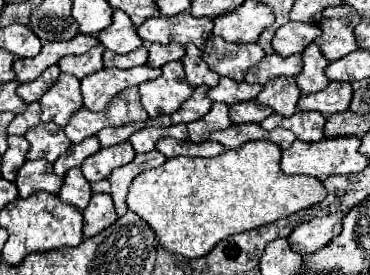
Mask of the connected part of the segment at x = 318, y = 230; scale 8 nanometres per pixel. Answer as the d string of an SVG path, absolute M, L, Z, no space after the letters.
M338 211L326 217L316 217L304 225L298 225L288 237L292 251L306 255L306 253L318 251L318 247L326 247L336 235L340 235L342 219L344 219L344 213Z

